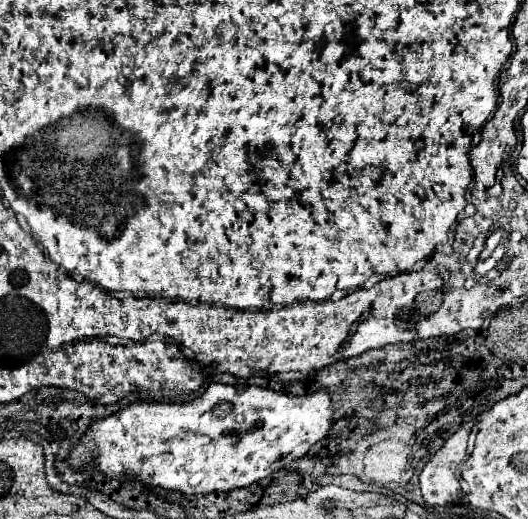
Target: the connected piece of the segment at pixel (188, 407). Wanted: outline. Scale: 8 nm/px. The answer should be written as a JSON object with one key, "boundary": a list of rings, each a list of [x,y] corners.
{"boundary":[[[209,383],[205,393],[193,401],[139,401],[107,419],[95,421],[83,435],[81,443],[71,451],[69,463],[75,469],[97,465],[109,477],[131,473],[145,485],[177,489],[181,493],[229,491],[235,487],[249,487],[255,481],[271,477],[279,469],[289,469],[293,461],[307,455],[317,441],[325,439],[331,427],[333,405],[327,389],[319,389],[317,393],[303,397],[291,397],[257,385],[247,385],[241,389],[223,383]]]}

